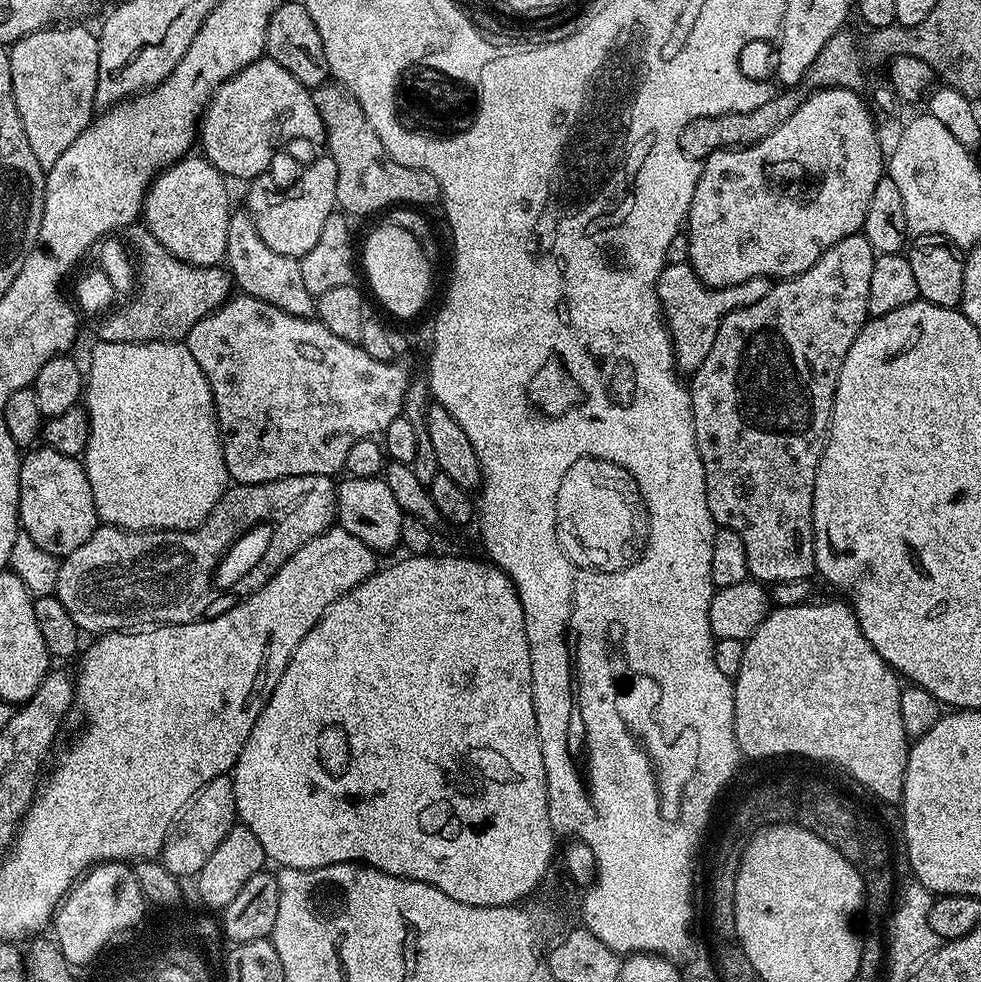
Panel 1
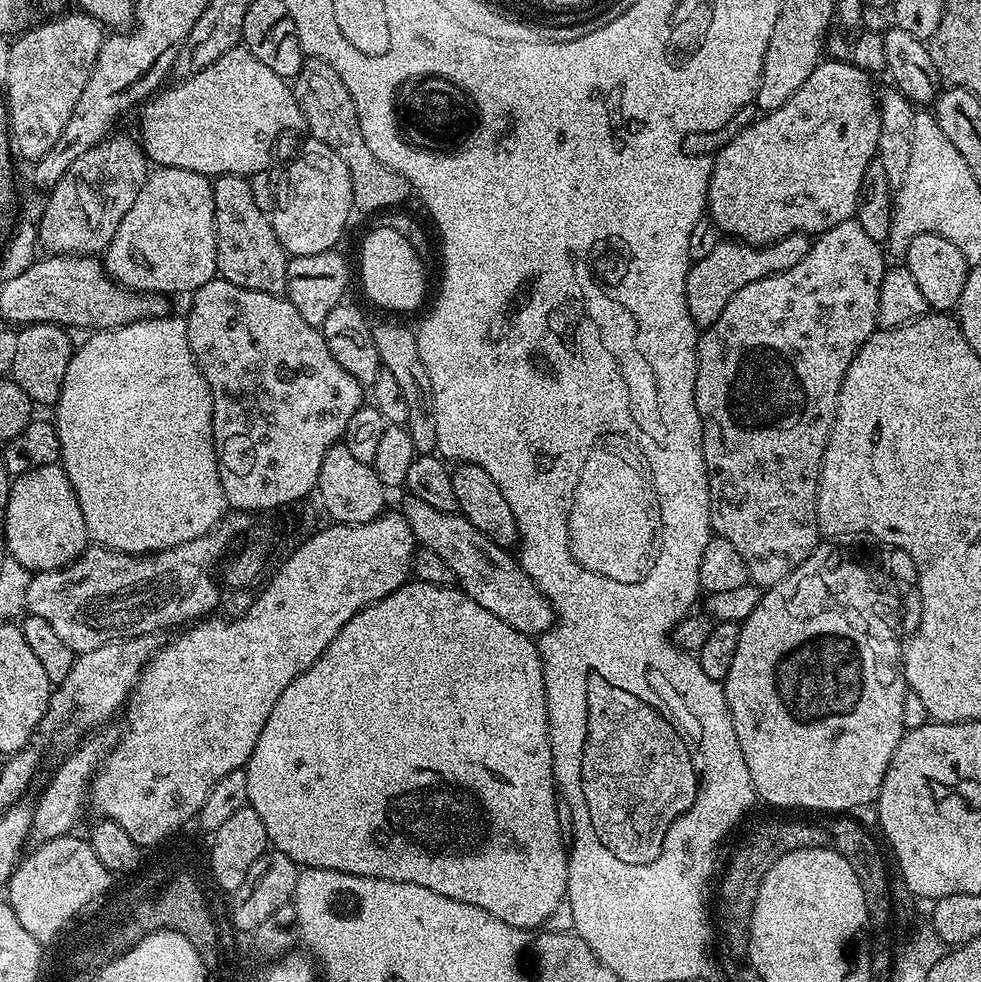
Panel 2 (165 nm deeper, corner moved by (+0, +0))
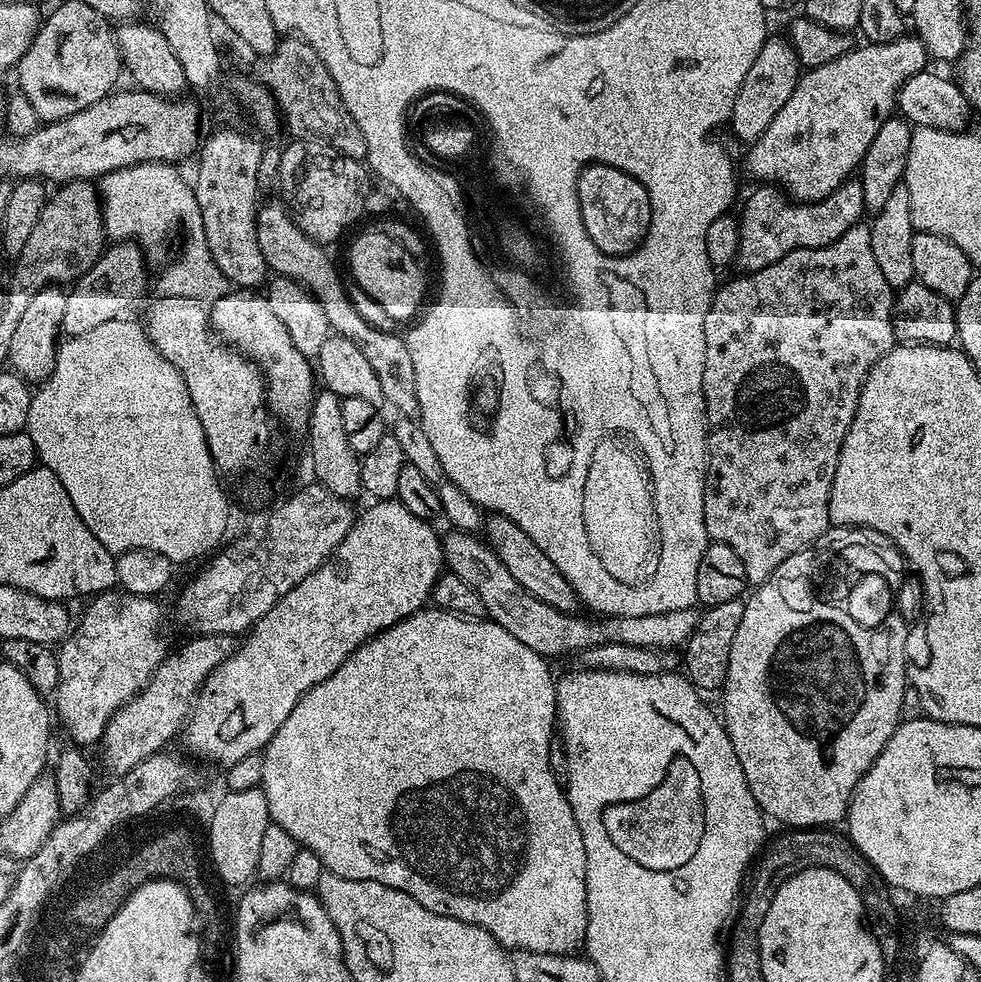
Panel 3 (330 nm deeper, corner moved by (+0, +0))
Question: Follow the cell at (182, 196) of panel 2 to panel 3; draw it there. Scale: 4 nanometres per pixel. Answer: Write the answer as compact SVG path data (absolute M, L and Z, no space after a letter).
M116 242L105 247L94 266L90 266L90 270L86 270L86 274L67 289L63 335L70 337L86 334L94 330L94 326L102 326L102 322L121 319L127 313L124 311L150 288L150 276L148 280L144 259L145 253L135 242Z

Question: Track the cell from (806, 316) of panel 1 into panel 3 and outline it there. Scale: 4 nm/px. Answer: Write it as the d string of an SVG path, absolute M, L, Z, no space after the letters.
M867 223L855 224L842 238L835 240L830 246L821 248L803 248L786 254L786 258L778 258L770 266L757 272L737 275L737 280L729 284L721 283L717 287L712 304L704 315L706 330L706 362L702 374L704 387L704 407L708 410L708 473L704 479L704 521L709 541L725 544L738 554L742 567L746 569L749 585L765 584L794 554L803 548L810 548L825 535L830 528L828 519L828 499L830 486L834 482L834 470L838 466L838 454L842 442L846 438L846 430L850 430L850 422L854 422L854 414L858 410L858 398L868 376L868 371L880 361L888 351L897 347L898 341L892 329L892 301L894 289L888 285L878 261L874 259L874 246L870 246L871 227Z

